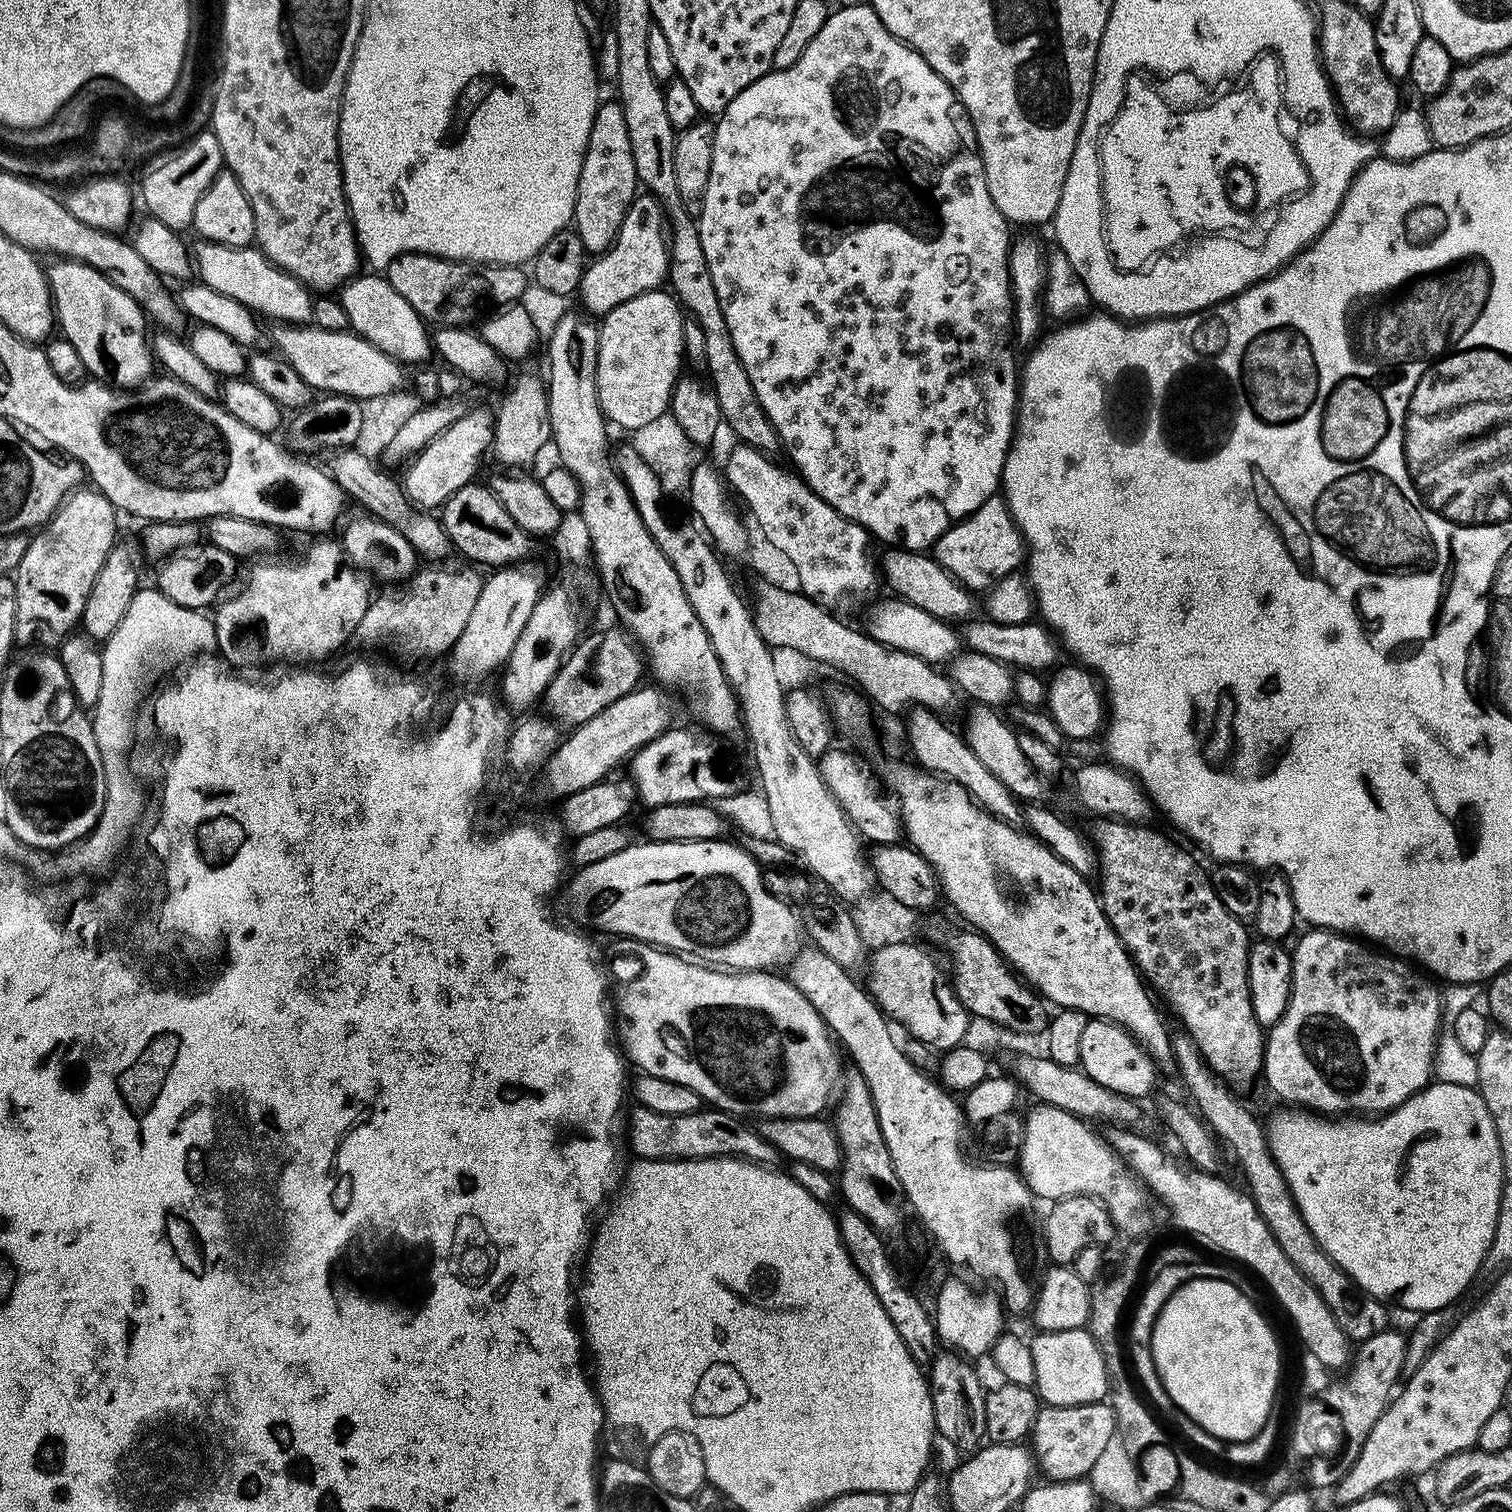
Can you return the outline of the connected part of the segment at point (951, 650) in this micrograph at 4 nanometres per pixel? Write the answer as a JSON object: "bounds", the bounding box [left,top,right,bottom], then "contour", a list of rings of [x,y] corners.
{"bounds":[868,598,962,666],"contour":[[[891,598],[892,600],[880,600],[868,612],[868,635],[891,648],[897,648],[903,652],[914,654],[918,658],[937,666],[951,661],[957,655],[962,640],[951,623],[940,620],[934,614],[906,602],[903,598]]]}

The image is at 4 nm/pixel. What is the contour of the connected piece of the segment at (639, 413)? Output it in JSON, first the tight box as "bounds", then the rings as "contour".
{"bounds":[596,291,685,430],"contour":[[[667,291],[640,292],[634,298],[614,306],[602,317],[599,325],[598,366],[596,367],[596,397],[600,399],[600,410],[609,421],[620,428],[635,430],[669,411],[672,391],[682,375],[680,363],[685,363],[684,322],[685,313],[675,295]]]}

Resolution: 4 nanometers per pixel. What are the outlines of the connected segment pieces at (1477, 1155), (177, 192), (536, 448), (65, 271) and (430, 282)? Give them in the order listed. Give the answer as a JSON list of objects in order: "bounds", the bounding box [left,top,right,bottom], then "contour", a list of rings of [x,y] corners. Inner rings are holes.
[{"bounds":[1266,1082,1504,1314],"contour":[[[1439,1082],[1429,1083],[1428,1087],[1420,1092],[1416,1092],[1406,1102],[1402,1102],[1390,1112],[1385,1112],[1379,1118],[1325,1118],[1320,1114],[1309,1114],[1304,1110],[1284,1110],[1288,1112],[1280,1112],[1272,1121],[1267,1121],[1266,1135],[1268,1137],[1268,1148],[1272,1151],[1272,1156],[1276,1159],[1276,1164],[1282,1170],[1282,1174],[1286,1178],[1286,1182],[1290,1186],[1290,1194],[1294,1198],[1294,1202],[1298,1206],[1298,1210],[1302,1214],[1302,1218],[1306,1222],[1306,1226],[1310,1226],[1310,1234],[1314,1234],[1314,1238],[1318,1242],[1318,1246],[1322,1246],[1322,1250],[1328,1257],[1339,1266],[1344,1273],[1350,1277],[1360,1289],[1364,1292],[1375,1296],[1377,1300],[1401,1304],[1404,1308],[1409,1308],[1415,1314],[1423,1314],[1425,1312],[1436,1312],[1439,1308],[1446,1308],[1455,1305],[1455,1300],[1467,1290],[1472,1284],[1472,1279],[1476,1276],[1476,1271],[1481,1271],[1484,1258],[1487,1256],[1492,1239],[1496,1233],[1496,1223],[1498,1222],[1498,1210],[1500,1209],[1500,1199],[1502,1198],[1502,1190],[1504,1189],[1504,1159],[1500,1153],[1500,1143],[1498,1142],[1498,1134],[1494,1126],[1494,1118],[1490,1114],[1490,1110],[1486,1106],[1486,1102],[1480,1097],[1479,1091],[1475,1087],[1467,1088],[1466,1086],[1454,1086],[1453,1084],[1441,1084]]]},{"bounds":[144,130,225,233],"contour":[[[205,130],[198,133],[193,140],[186,141],[177,152],[165,151],[157,160],[160,161],[144,176],[147,215],[162,222],[167,228],[183,233],[184,228],[192,228],[194,206],[198,206],[198,198],[202,198],[210,182],[214,182],[214,178],[225,167],[222,146],[218,146],[215,132]]]},{"bounds":[492,372,551,466],"contour":[[[528,372],[520,375],[505,394],[494,414],[492,454],[506,466],[526,466],[551,441],[547,389],[543,379]]]},{"bounds":[47,259,154,390],"contour":[[[57,259],[56,264],[47,265],[48,289],[52,291],[52,306],[56,310],[56,323],[63,339],[78,350],[78,358],[82,358],[84,371],[92,378],[107,378],[121,390],[135,390],[153,375],[154,357],[150,347],[149,321],[140,304],[126,290],[114,286],[101,272],[86,266],[77,260]]]},{"bounds":[386,252,530,326],"contour":[[[403,252],[388,263],[386,278],[410,306],[425,320],[447,321],[456,326],[468,316],[468,311],[479,300],[489,300],[492,306],[503,306],[523,301],[524,291],[530,286],[529,273],[519,264],[477,264],[444,260],[425,252]],[[448,300],[452,309],[448,312]],[[448,316],[448,320],[446,319]]]}]

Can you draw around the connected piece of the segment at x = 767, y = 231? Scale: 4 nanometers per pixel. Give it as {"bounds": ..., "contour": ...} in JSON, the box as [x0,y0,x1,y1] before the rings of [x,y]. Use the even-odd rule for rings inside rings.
{"bounds":[698,3,1018,552],"contour":[[[867,3],[852,4],[849,8],[840,8],[829,15],[828,21],[814,34],[814,42],[806,46],[802,58],[794,62],[794,66],[777,68],[768,72],[758,82],[746,86],[730,106],[720,113],[715,121],[716,133],[712,139],[712,161],[710,162],[710,182],[706,182],[704,202],[698,209],[698,227],[702,251],[706,254],[706,266],[710,266],[710,278],[714,278],[714,290],[718,290],[718,302],[722,306],[722,314],[726,314],[726,326],[730,329],[730,338],[734,338],[734,350],[738,350],[738,358],[742,358],[742,366],[746,374],[750,374],[750,382],[754,382],[754,394],[758,394],[758,402],[762,402],[762,410],[770,418],[774,430],[780,436],[781,445],[789,448],[788,456],[796,463],[795,471],[800,479],[812,488],[814,494],[825,500],[830,506],[846,519],[866,528],[877,540],[885,540],[885,545],[903,548],[910,552],[924,552],[932,545],[947,528],[969,516],[988,496],[993,495],[1001,487],[1004,475],[1004,463],[1008,450],[1012,446],[1012,438],[1018,415],[1018,364],[1016,368],[1016,352],[1012,349],[1014,341],[1014,301],[1012,299],[1012,275],[1008,269],[1010,255],[1010,225],[1003,214],[994,206],[994,198],[990,198],[988,179],[984,173],[984,164],[975,151],[964,152],[960,145],[960,132],[952,121],[952,107],[958,101],[951,86],[926,62],[915,48],[887,28],[878,18],[878,14]]]}

